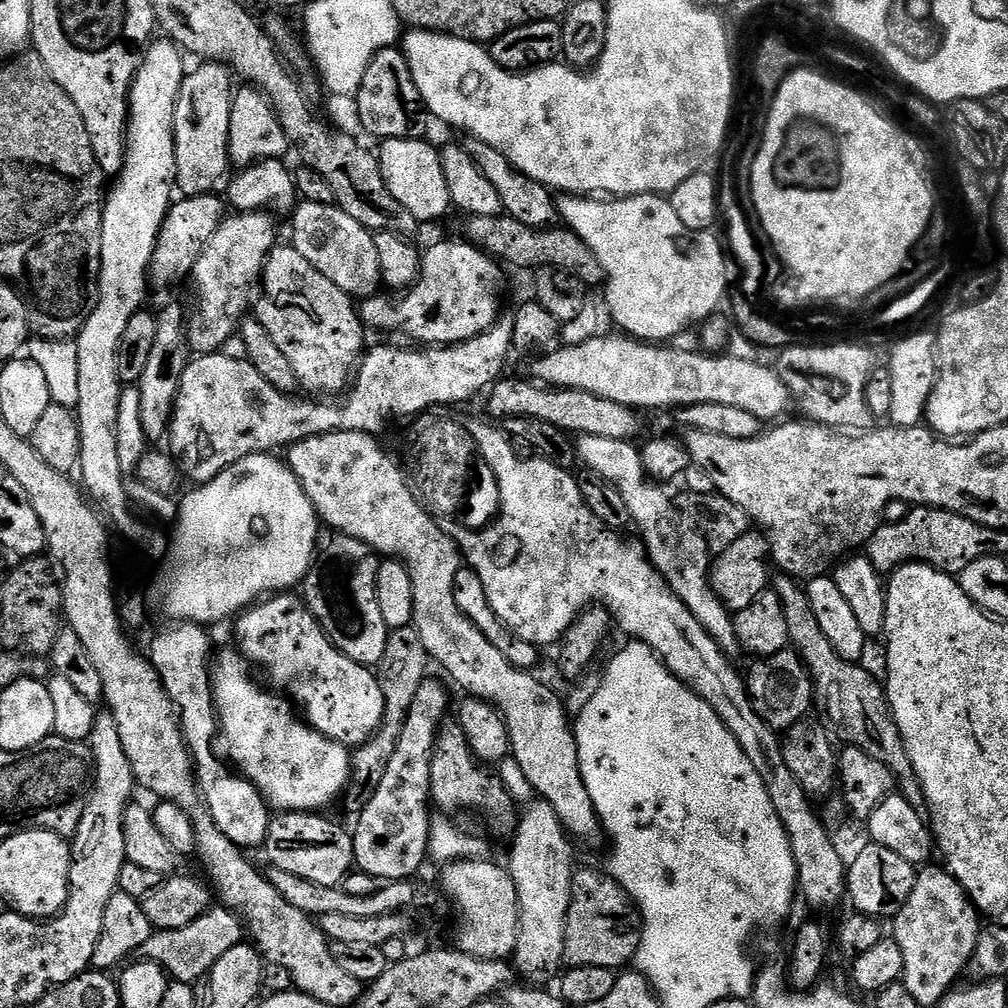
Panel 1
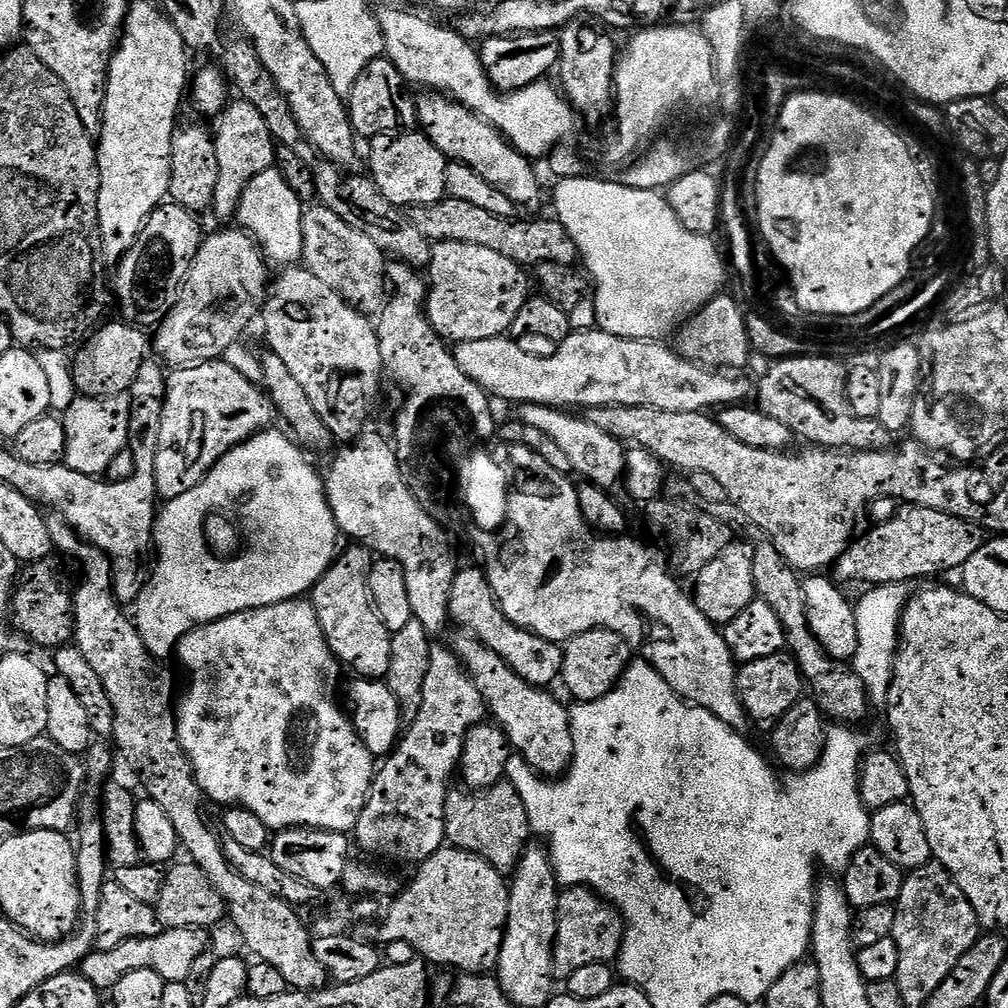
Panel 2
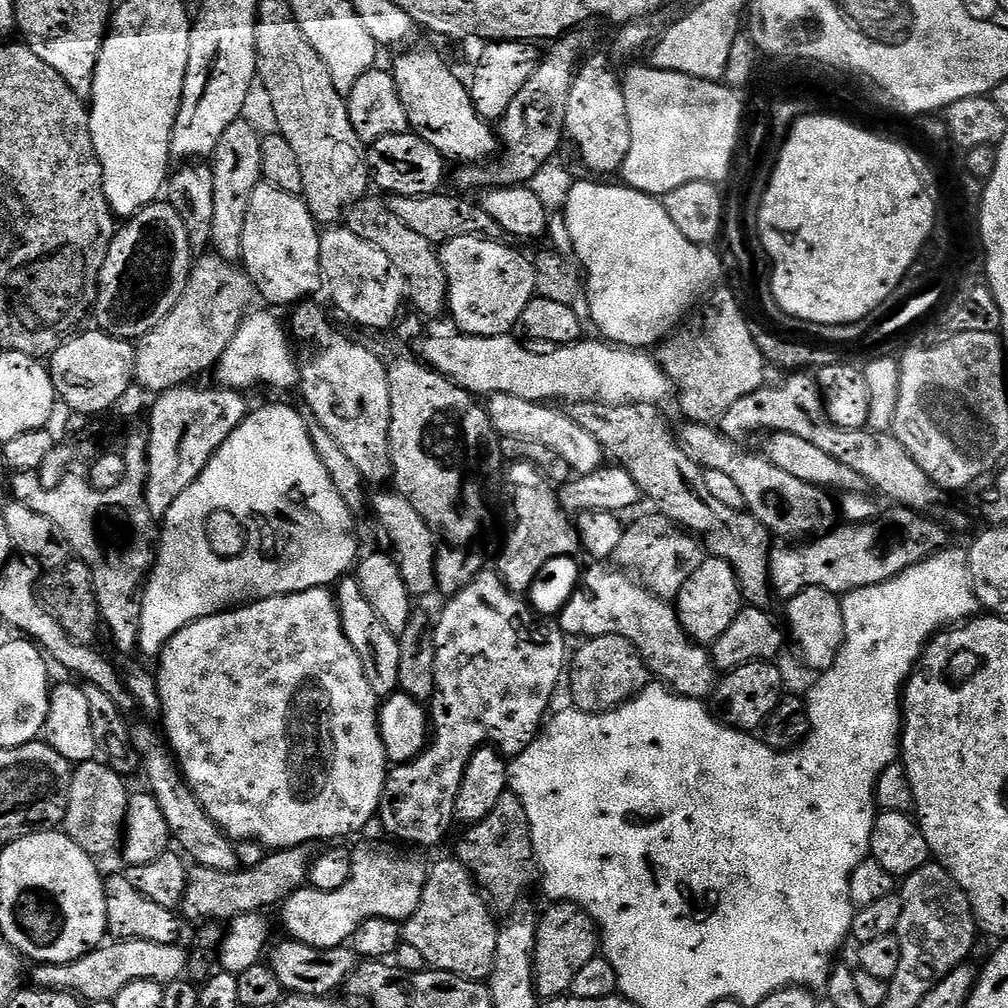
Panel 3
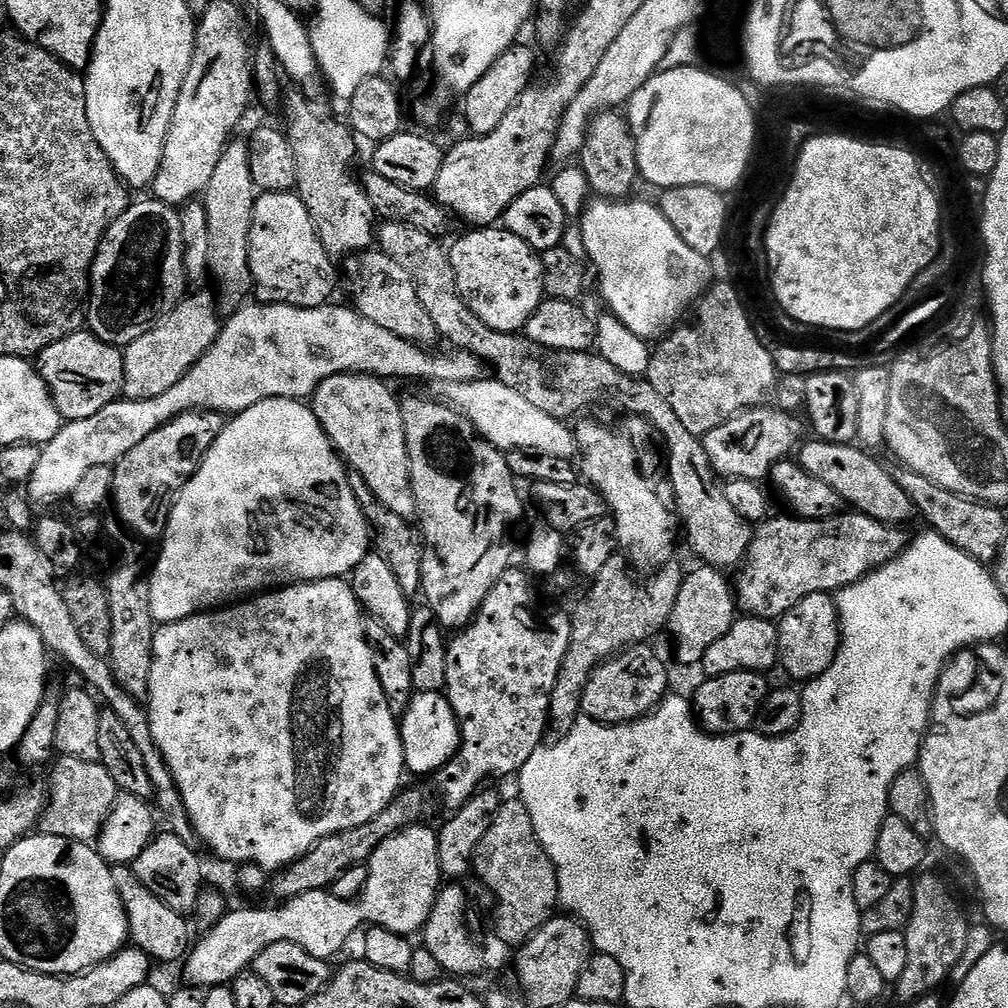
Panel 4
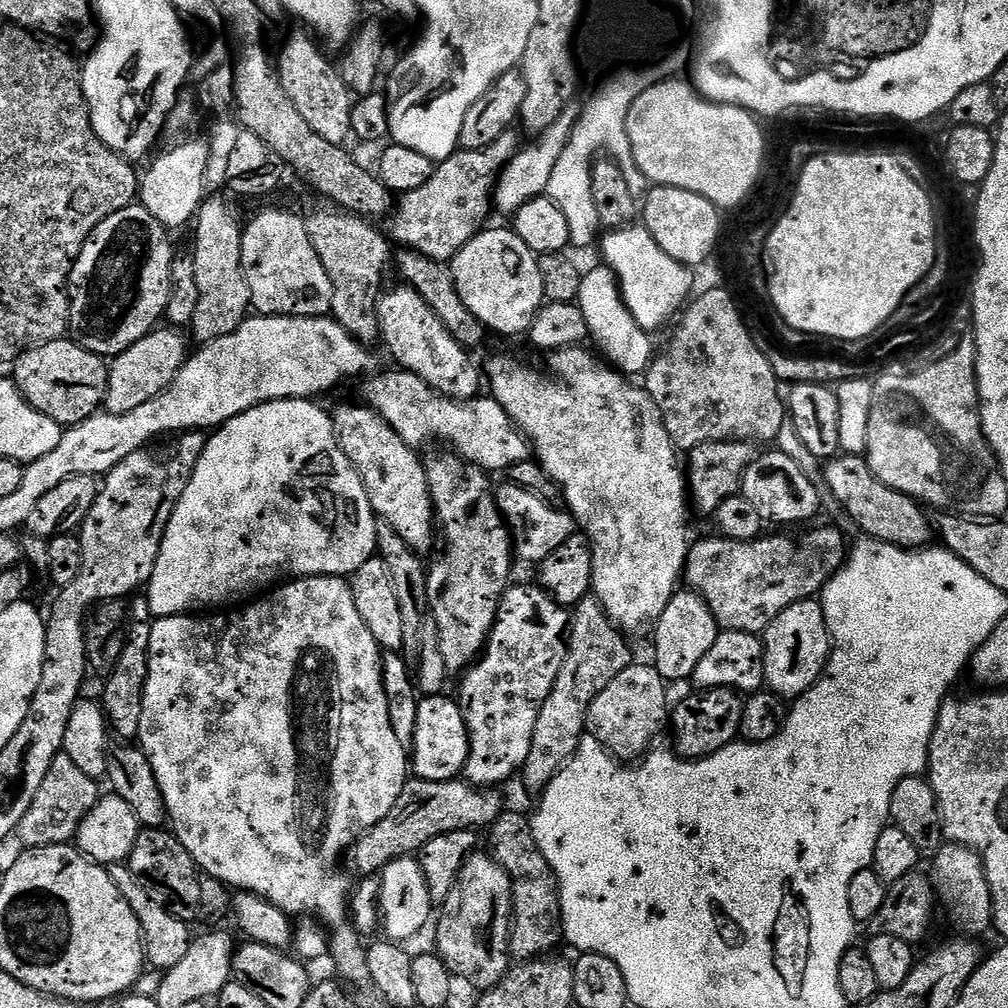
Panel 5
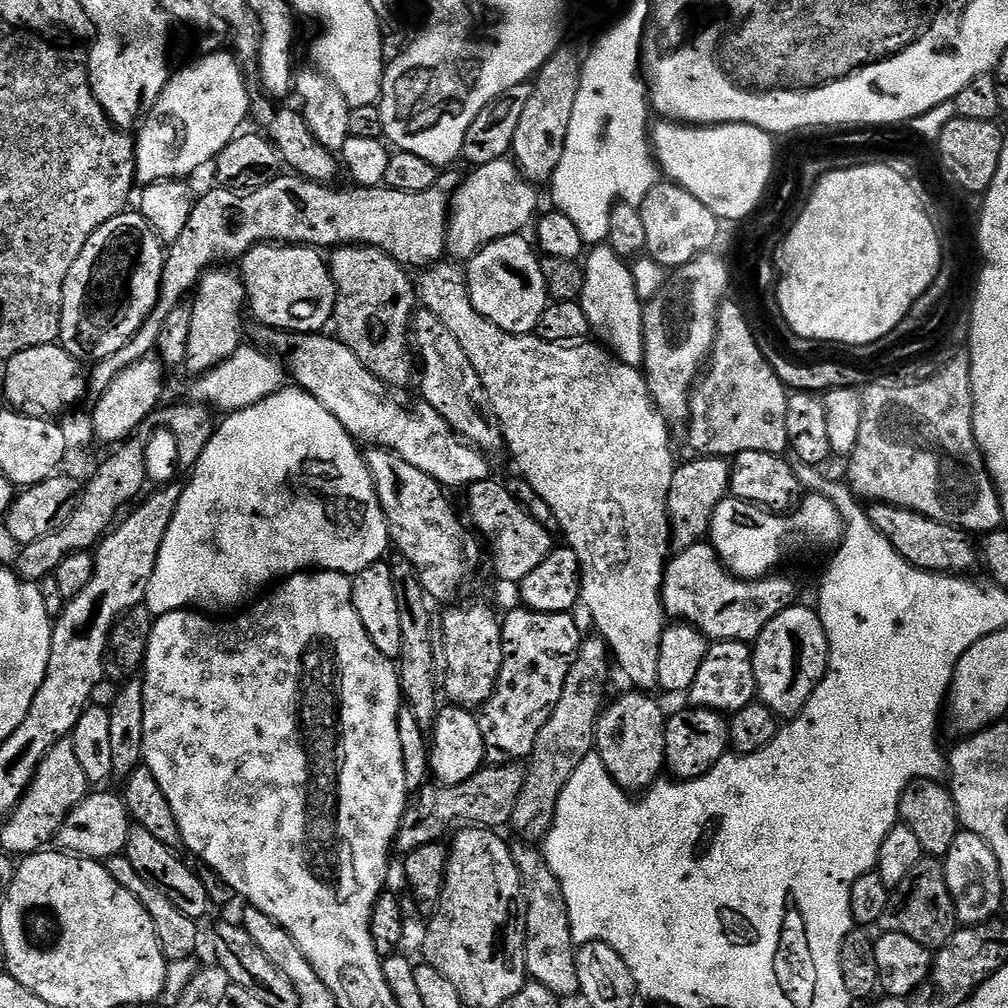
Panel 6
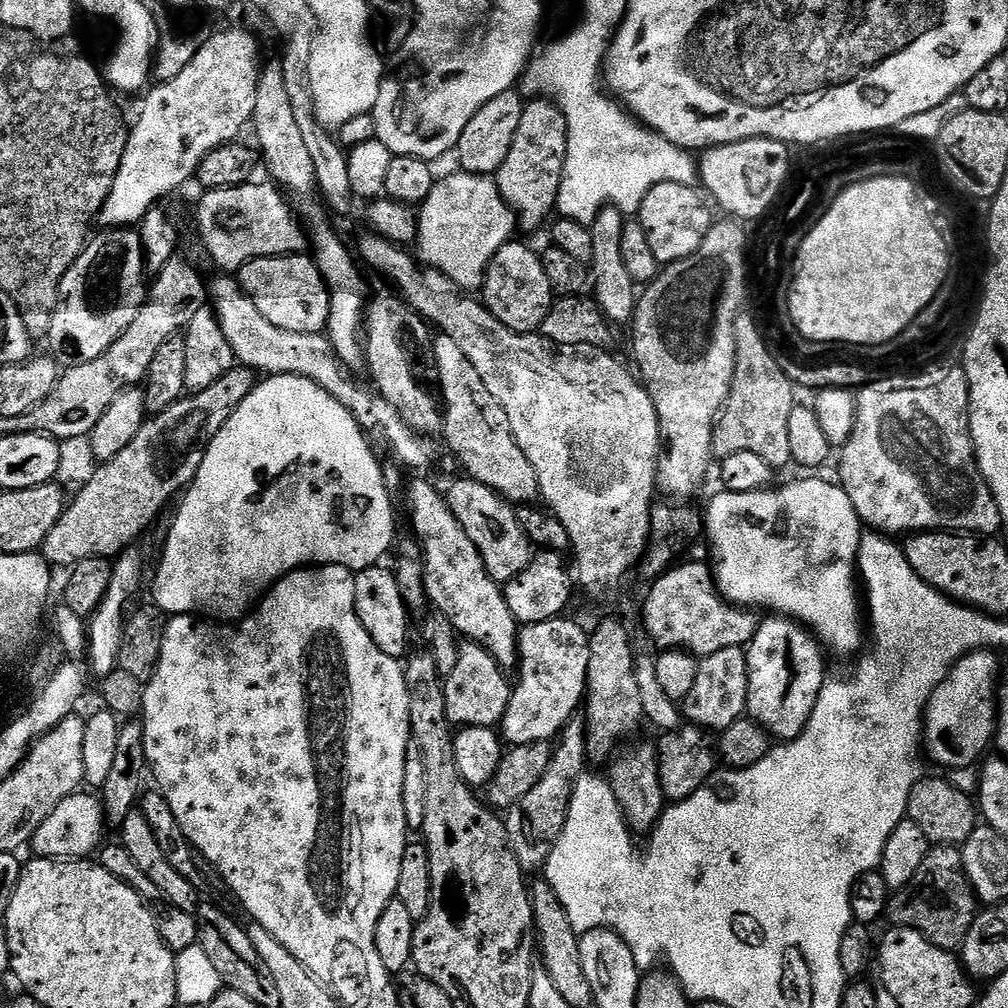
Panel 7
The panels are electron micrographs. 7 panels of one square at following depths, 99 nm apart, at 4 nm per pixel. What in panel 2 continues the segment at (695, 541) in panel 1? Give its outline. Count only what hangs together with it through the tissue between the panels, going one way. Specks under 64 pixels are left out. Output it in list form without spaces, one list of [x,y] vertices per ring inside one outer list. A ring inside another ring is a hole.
[[[522,404],[518,408],[518,419],[526,426],[534,426],[534,430],[542,430],[546,438],[551,438],[570,458],[570,466],[575,475],[585,476],[583,479],[599,488],[612,490],[625,479],[626,448],[619,440],[610,438],[610,434],[598,430],[594,422],[586,418],[580,420],[576,414],[558,408],[547,408],[544,404]]]

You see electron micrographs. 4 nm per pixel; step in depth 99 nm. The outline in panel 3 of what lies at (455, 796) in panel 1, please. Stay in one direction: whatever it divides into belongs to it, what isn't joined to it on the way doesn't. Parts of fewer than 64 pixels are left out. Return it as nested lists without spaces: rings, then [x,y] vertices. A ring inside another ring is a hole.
[[[511,790],[505,792],[498,806],[485,820],[465,827],[463,831],[464,837],[456,844],[455,859],[468,867],[476,883],[487,893],[497,909],[515,909],[519,905],[516,903],[531,890],[532,883],[538,880],[530,822],[519,796]]]

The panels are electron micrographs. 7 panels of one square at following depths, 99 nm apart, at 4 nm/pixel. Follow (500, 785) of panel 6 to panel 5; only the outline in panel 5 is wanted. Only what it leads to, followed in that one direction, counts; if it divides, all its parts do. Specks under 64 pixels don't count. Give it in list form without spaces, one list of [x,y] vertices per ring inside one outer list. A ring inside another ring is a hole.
[[[409,779],[404,785],[398,802],[390,809],[390,814],[382,818],[373,828],[361,832],[356,843],[348,847],[346,868],[349,873],[360,871],[364,878],[372,878],[384,871],[389,862],[405,854],[419,853],[420,847],[438,834],[454,830],[471,828],[487,829],[496,823],[506,804],[500,801],[496,790],[485,790],[483,787],[465,782],[463,779],[430,782],[429,780]]]

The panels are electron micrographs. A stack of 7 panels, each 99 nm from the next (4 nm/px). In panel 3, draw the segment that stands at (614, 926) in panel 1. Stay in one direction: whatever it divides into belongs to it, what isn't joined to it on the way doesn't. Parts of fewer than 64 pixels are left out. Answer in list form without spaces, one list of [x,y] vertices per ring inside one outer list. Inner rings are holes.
[[[553,903],[539,917],[536,930],[536,991],[545,1001],[554,1000],[571,993],[574,977],[602,948],[600,930],[592,915],[579,904]]]

